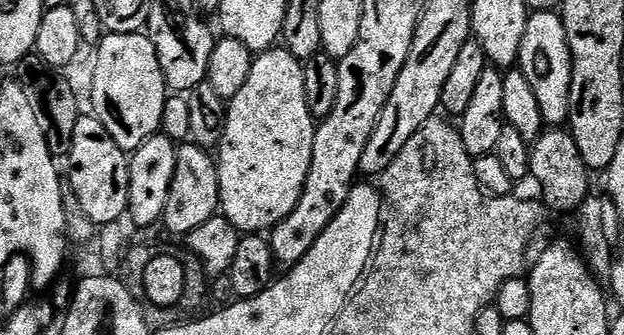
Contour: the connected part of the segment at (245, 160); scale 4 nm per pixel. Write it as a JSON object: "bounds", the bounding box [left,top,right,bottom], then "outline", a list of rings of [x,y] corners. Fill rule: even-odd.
{"bounds":[216,45,317,233],"outline":[[[280,45],[273,46],[253,58],[242,89],[238,89],[236,96],[227,104],[216,164],[220,182],[220,211],[241,233],[267,232],[287,219],[300,204],[300,196],[308,182],[308,170],[312,167],[312,146],[317,128],[314,119],[312,123],[314,111],[310,106],[308,86],[304,83],[305,74],[301,60],[291,50],[284,48],[283,51]]]}

